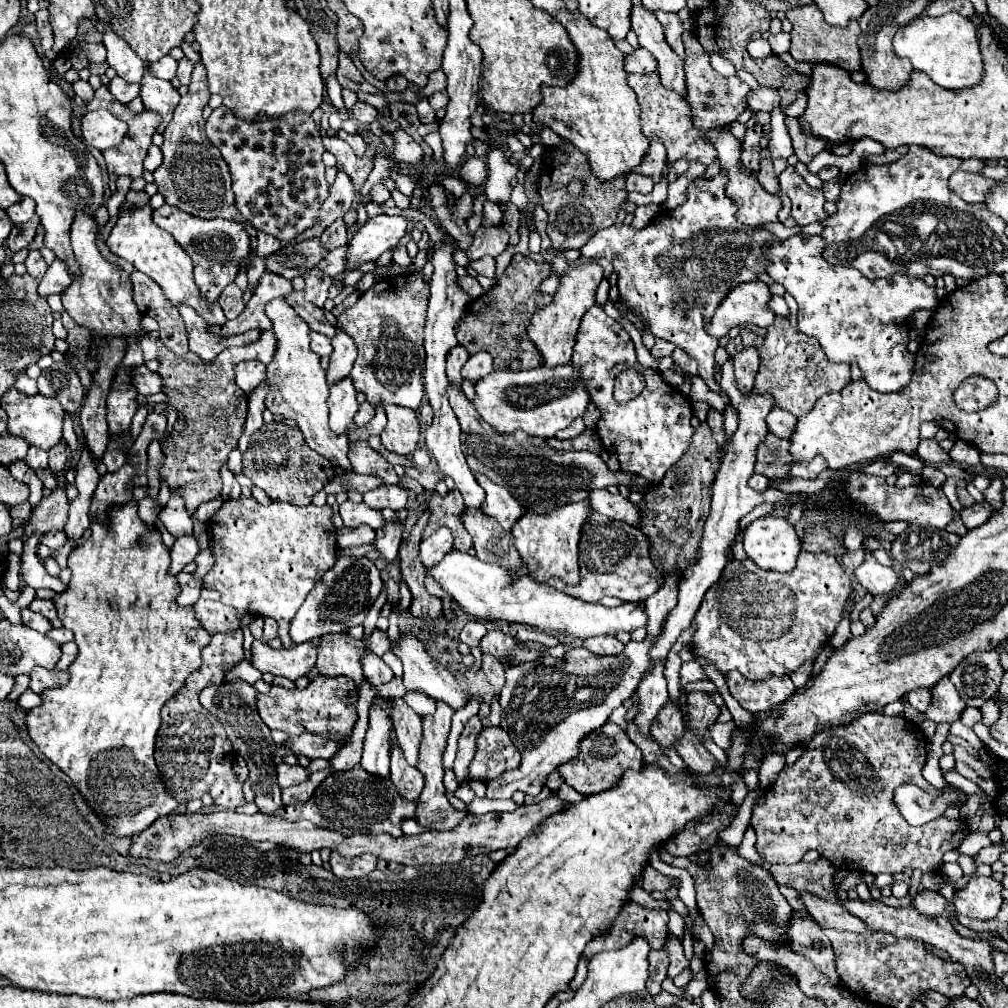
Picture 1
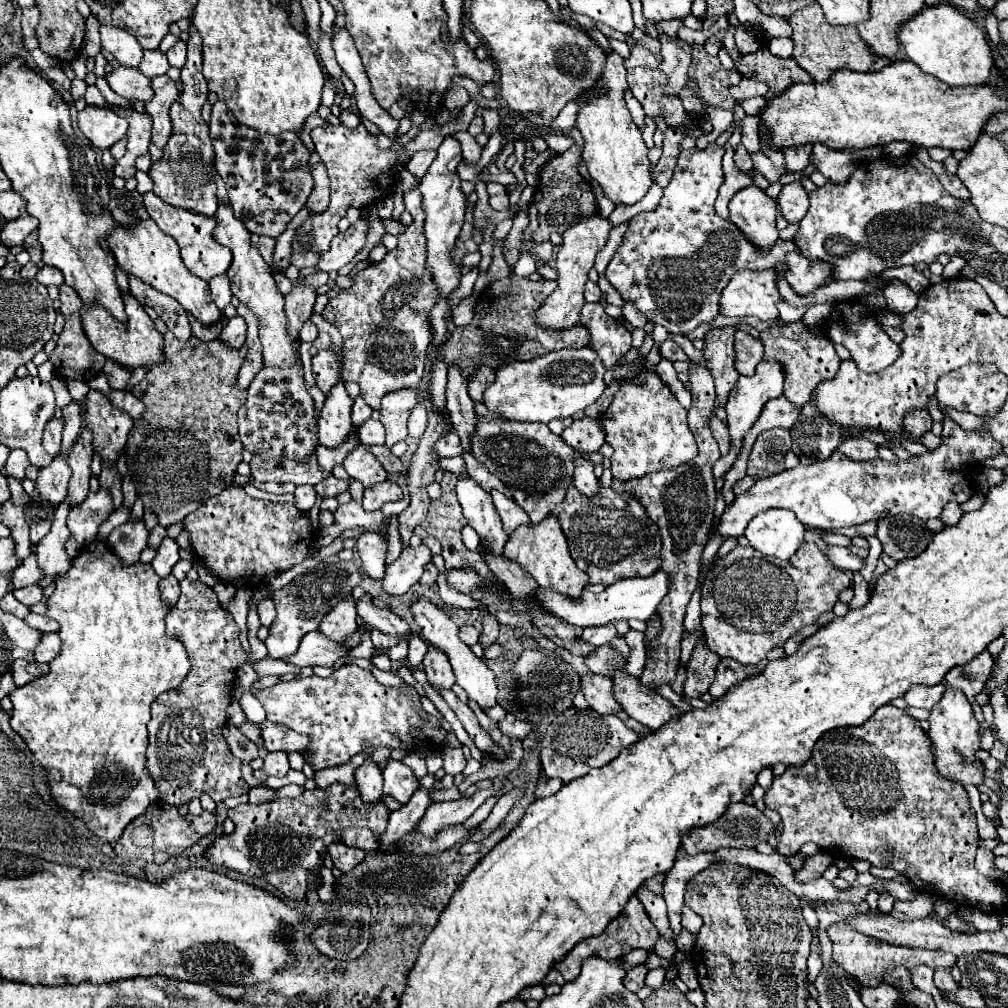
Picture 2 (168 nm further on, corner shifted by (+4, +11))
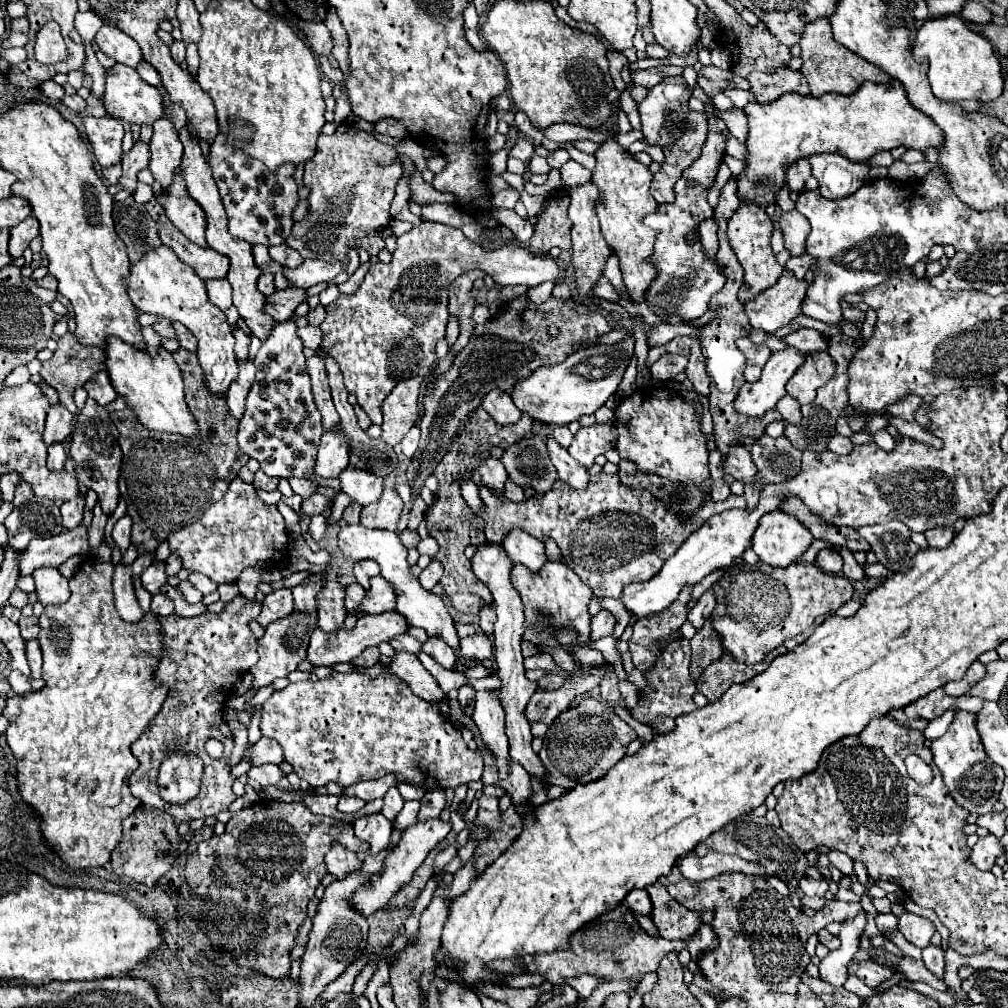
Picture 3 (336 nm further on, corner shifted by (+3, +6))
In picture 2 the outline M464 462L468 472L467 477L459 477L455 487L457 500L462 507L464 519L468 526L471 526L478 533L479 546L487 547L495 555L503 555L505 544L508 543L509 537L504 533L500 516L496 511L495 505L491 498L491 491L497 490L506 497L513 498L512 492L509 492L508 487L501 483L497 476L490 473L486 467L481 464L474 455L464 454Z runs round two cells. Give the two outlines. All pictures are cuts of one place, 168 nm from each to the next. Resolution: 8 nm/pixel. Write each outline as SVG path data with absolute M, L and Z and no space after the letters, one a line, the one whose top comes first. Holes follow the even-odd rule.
M464 454L464 462L466 464L466 469L468 472L468 477L473 478L483 490L491 493L492 490L497 490L501 494L505 494L506 497L513 498L512 492L509 492L508 487L501 483L497 476L490 473L486 467L481 464L474 455Z
M468 476L459 477L455 490L464 519L478 533L479 546L487 547L495 555L503 555L509 537L504 533L491 493Z

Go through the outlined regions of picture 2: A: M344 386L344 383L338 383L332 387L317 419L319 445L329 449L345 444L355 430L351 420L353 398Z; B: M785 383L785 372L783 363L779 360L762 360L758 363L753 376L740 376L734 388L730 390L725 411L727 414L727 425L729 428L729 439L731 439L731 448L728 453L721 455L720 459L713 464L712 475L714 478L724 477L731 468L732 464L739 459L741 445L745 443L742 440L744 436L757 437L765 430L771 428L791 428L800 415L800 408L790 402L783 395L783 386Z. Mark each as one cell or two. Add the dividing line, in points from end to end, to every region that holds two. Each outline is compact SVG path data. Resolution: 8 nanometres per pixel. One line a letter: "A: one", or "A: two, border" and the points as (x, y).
A: one
B: two, border (782, 395), (773, 397), (763, 407), (758, 418), (748, 430), (749, 433)

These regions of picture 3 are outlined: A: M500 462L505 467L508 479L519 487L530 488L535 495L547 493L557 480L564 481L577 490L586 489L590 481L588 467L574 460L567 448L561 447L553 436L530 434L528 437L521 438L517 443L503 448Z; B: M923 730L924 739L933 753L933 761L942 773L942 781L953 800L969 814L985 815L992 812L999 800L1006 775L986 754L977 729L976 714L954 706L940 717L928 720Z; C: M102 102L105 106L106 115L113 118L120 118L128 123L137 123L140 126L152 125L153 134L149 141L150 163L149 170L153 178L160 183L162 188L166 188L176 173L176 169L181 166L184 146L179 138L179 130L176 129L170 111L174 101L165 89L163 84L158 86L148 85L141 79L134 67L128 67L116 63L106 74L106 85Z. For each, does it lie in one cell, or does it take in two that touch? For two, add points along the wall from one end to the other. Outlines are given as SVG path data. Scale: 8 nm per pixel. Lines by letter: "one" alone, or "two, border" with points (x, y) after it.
A: two, border (548, 437), (545, 446), (558, 479)
B: two, border (958, 707), (954, 711), (953, 718), (944, 733), (928, 743)
C: two, border (158, 86), (158, 91), (162, 96), (163, 112), (151, 124)

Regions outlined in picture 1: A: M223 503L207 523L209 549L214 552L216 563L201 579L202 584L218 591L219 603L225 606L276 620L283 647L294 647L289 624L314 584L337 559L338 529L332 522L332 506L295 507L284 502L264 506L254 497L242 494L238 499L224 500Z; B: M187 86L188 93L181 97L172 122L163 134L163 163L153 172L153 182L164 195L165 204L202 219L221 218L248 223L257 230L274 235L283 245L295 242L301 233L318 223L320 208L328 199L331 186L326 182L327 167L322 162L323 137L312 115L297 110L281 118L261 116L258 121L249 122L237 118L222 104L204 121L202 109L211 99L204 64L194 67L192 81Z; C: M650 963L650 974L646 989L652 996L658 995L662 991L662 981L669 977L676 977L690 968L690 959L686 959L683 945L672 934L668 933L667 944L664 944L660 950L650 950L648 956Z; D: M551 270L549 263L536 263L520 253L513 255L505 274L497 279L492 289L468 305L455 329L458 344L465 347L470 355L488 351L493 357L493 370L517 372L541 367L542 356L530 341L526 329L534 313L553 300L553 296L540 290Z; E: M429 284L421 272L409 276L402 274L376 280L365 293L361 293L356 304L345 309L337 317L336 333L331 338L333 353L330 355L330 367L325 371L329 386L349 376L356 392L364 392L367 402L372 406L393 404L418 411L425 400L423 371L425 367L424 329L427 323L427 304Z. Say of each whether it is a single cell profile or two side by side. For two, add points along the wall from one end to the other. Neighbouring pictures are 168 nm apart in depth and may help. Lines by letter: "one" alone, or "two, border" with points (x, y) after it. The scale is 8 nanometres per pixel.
A: one
B: two, border (205, 121), (204, 134), (217, 148), (227, 164), (236, 209), (248, 222)
C: two, border (667, 944), (668, 960), (667, 975)
D: one
E: two, border (337, 328), (347, 333), (357, 350), (357, 355), (352, 363), (349, 375)

